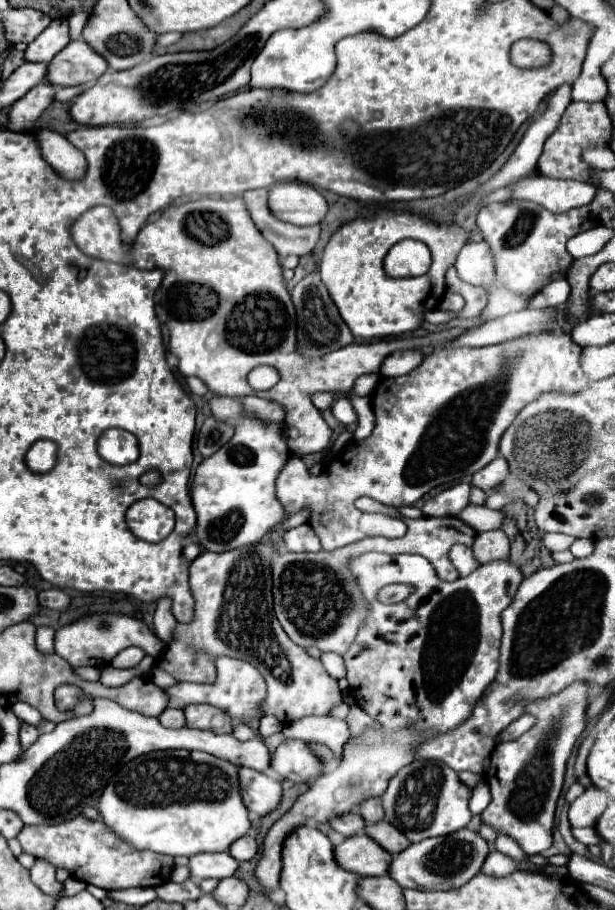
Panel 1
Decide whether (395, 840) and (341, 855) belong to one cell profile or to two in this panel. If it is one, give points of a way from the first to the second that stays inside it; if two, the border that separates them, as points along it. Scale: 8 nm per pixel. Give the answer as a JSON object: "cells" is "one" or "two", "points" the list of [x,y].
{"cells":"two","points":[[365,832],[371,839],[374,839],[381,845],[383,849],[386,849],[394,856]]}

